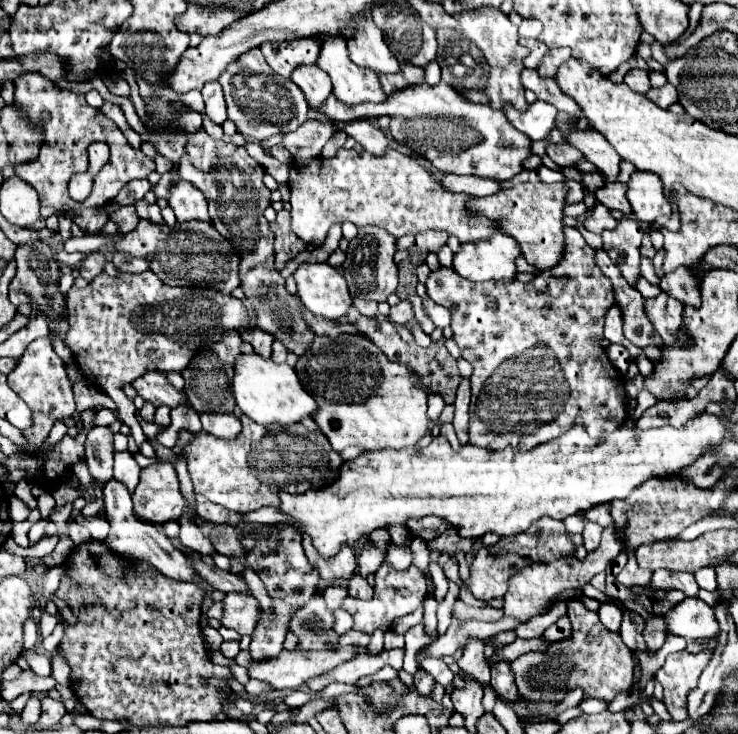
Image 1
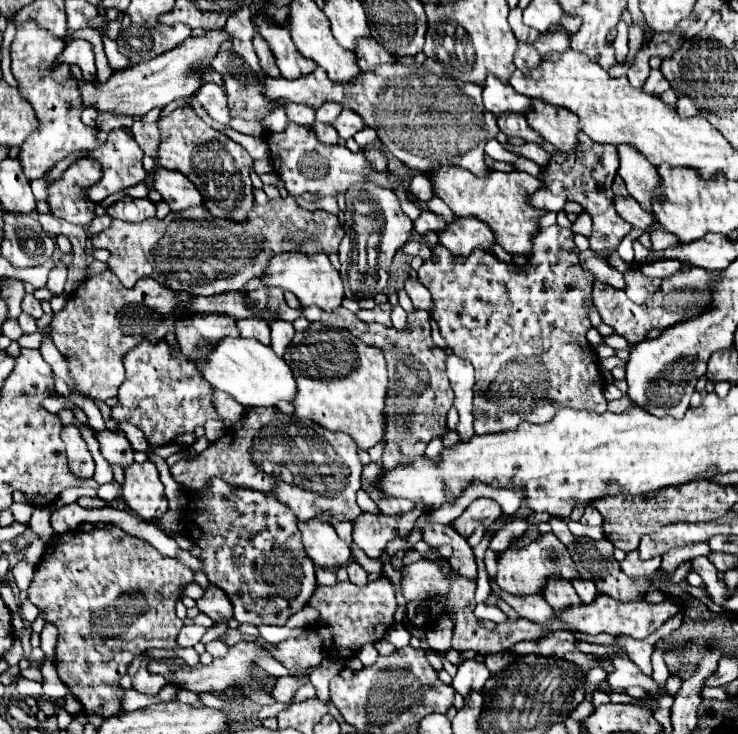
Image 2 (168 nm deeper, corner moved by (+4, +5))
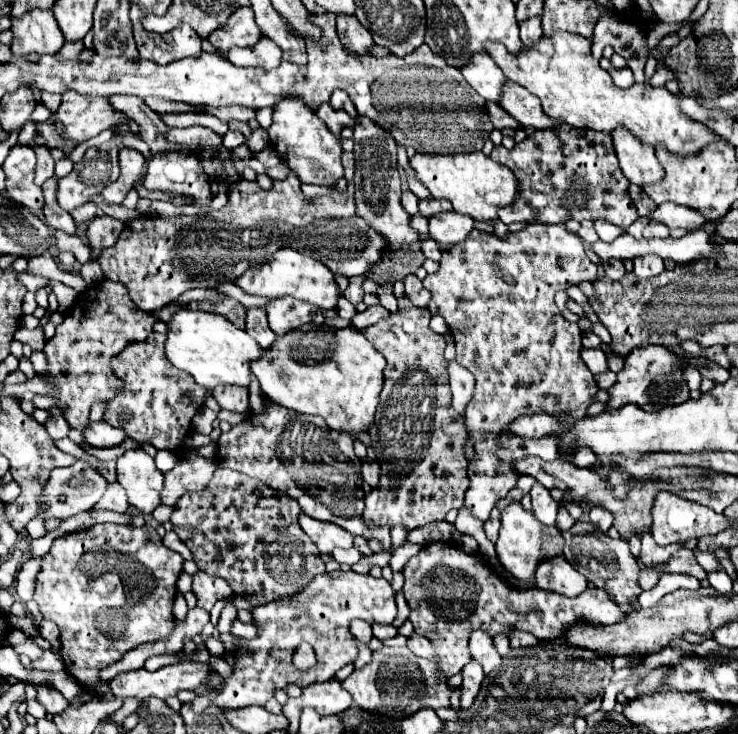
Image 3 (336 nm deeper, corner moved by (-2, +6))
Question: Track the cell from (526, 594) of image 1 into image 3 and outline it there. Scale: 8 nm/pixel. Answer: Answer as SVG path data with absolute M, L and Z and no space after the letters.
M511 502L503 508L501 530L497 538L497 558L519 580L529 580L535 574L537 560L547 560L549 556L561 556L561 530L557 526L541 524L535 514L523 510L519 502Z

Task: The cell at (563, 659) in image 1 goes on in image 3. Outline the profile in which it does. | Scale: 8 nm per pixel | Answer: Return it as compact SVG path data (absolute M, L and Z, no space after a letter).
M563 556L541 560L537 564L537 588L549 588L563 596L579 596L587 588L585 576L573 572Z

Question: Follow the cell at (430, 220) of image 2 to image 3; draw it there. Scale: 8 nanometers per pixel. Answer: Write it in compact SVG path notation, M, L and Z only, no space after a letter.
M427 198L427 200L421 200L421 202L419 202L419 210L421 210L421 214L427 218L427 216L431 216L433 212L451 210L451 204L449 204L449 200L435 200L435 198Z

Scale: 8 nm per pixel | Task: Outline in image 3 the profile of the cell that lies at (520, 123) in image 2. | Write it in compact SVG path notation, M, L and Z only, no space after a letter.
M485 102L485 110L493 122L493 126L497 130L503 130L503 128L519 128L517 120L513 120L497 102Z

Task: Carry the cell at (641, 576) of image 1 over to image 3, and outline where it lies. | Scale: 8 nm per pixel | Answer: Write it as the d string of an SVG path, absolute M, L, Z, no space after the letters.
M645 528L643 530L643 536L641 536L640 559L643 560L643 564L647 564L647 566L659 564L659 562L667 560L667 558L672 556L673 552L679 548L679 544L670 544L665 547L657 546L653 536L651 536L651 530Z

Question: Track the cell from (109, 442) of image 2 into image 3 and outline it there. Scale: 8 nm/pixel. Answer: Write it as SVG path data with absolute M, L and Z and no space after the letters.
M101 420L101 422L89 422L89 426L83 430L83 438L89 446L113 448L113 446L119 446L127 436L125 436L125 432L121 432Z

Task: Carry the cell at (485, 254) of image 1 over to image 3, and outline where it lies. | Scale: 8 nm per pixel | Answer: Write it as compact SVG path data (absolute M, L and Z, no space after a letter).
M437 212L429 216L429 236L439 244L459 244L473 230L473 218L457 212Z

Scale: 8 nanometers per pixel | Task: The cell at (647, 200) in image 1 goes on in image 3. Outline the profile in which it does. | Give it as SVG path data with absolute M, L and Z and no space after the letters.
M615 128L611 132L613 146L621 164L621 170L625 178L637 186L653 184L655 180L661 180L663 168L655 156L653 146L637 140L631 136L627 128Z

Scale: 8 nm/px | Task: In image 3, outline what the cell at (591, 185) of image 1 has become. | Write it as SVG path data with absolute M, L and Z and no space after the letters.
M559 124L549 130L537 130L533 136L515 144L513 150L495 146L493 158L517 176L519 186L517 200L497 212L505 224L561 224L571 218L603 218L627 230L639 218L629 196L629 180L625 180L617 164L613 144L609 144L609 138L601 136L601 132L575 130L567 124Z

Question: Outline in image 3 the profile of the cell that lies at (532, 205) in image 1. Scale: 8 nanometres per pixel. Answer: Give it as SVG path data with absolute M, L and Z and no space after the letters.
M483 152L471 154L415 154L409 158L409 166L415 170L415 178L427 186L433 198L447 198L453 210L467 214L473 220L497 220L497 210L509 206L517 198L517 180L509 168L491 160Z

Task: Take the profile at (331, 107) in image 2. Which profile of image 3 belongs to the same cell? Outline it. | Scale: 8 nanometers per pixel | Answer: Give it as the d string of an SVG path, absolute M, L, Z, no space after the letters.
M335 90L335 92L333 92L333 96L331 96L331 106L337 108L337 110L345 110L345 112L351 114L351 116L357 116L357 110L355 110L349 94L343 92L343 90Z

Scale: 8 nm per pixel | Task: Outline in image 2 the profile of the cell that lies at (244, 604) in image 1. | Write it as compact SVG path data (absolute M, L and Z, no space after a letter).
M215 585L205 589L205 595L197 601L197 607L205 615L209 615L215 623L227 623L227 621L233 619L233 605L231 605L231 601Z

